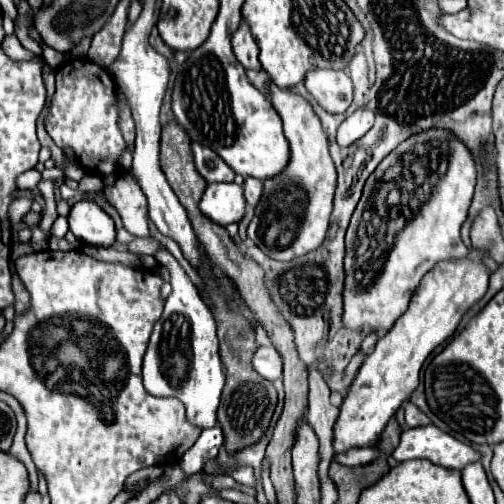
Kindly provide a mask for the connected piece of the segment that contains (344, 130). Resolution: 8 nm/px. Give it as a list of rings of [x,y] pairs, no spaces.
[[[358,108],[352,116],[348,116],[340,128],[338,128],[338,144],[340,146],[350,146],[358,138],[362,138],[374,124],[374,114],[368,108]]]

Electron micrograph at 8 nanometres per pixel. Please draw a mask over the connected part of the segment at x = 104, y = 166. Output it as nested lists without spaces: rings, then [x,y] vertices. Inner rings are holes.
[[[74,58],[56,70],[56,94],[46,118],[46,132],[54,144],[62,150],[72,148],[76,160],[86,174],[110,178],[120,170],[120,156],[126,150],[126,142],[118,130],[116,110],[116,84],[110,72],[88,58]]]

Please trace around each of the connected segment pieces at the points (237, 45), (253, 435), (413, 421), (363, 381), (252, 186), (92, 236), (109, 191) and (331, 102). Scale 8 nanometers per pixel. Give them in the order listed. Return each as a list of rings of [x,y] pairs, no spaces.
[[[244,20],[240,22],[240,28],[232,36],[232,48],[234,48],[234,56],[246,70],[262,70],[258,60],[258,46],[250,36],[250,30],[246,28]]]
[[[206,284],[206,290],[210,294],[210,300],[216,304],[214,316],[218,322],[220,358],[226,368],[226,386],[224,386],[220,408],[218,408],[218,424],[224,430],[226,450],[236,452],[256,442],[266,432],[276,408],[276,390],[272,382],[258,376],[258,372],[254,372],[250,364],[250,356],[254,354],[254,348],[256,348],[254,330],[250,328],[250,324],[246,324],[246,320],[242,320],[238,312],[230,312],[230,308],[226,308],[226,300],[222,300],[222,296],[218,296],[218,292],[210,288],[210,284]]]
[[[406,402],[406,404],[404,404],[404,410],[406,410],[406,424],[408,424],[410,428],[430,424],[430,418],[428,418],[424,412],[420,412],[412,402]]]
[[[470,250],[466,260],[436,264],[416,288],[408,310],[396,320],[394,328],[382,336],[360,366],[334,424],[334,452],[344,454],[352,448],[376,446],[382,430],[398,408],[412,396],[420,382],[420,370],[434,348],[446,342],[458,328],[462,316],[486,294],[488,272],[482,266],[482,252]]]
[[[246,178],[244,180],[244,198],[252,208],[258,204],[260,194],[262,194],[262,182],[258,178]]]
[[[80,200],[70,208],[68,224],[72,234],[82,244],[108,248],[116,240],[114,220],[96,202],[90,200]]]
[[[124,170],[124,174],[116,180],[116,184],[106,186],[106,200],[108,204],[112,204],[122,222],[124,228],[140,238],[150,236],[148,230],[148,200],[138,184],[138,180],[134,180],[134,176],[130,174],[130,170]]]
[[[314,68],[306,74],[304,86],[332,114],[342,114],[352,104],[352,80],[344,70]]]

